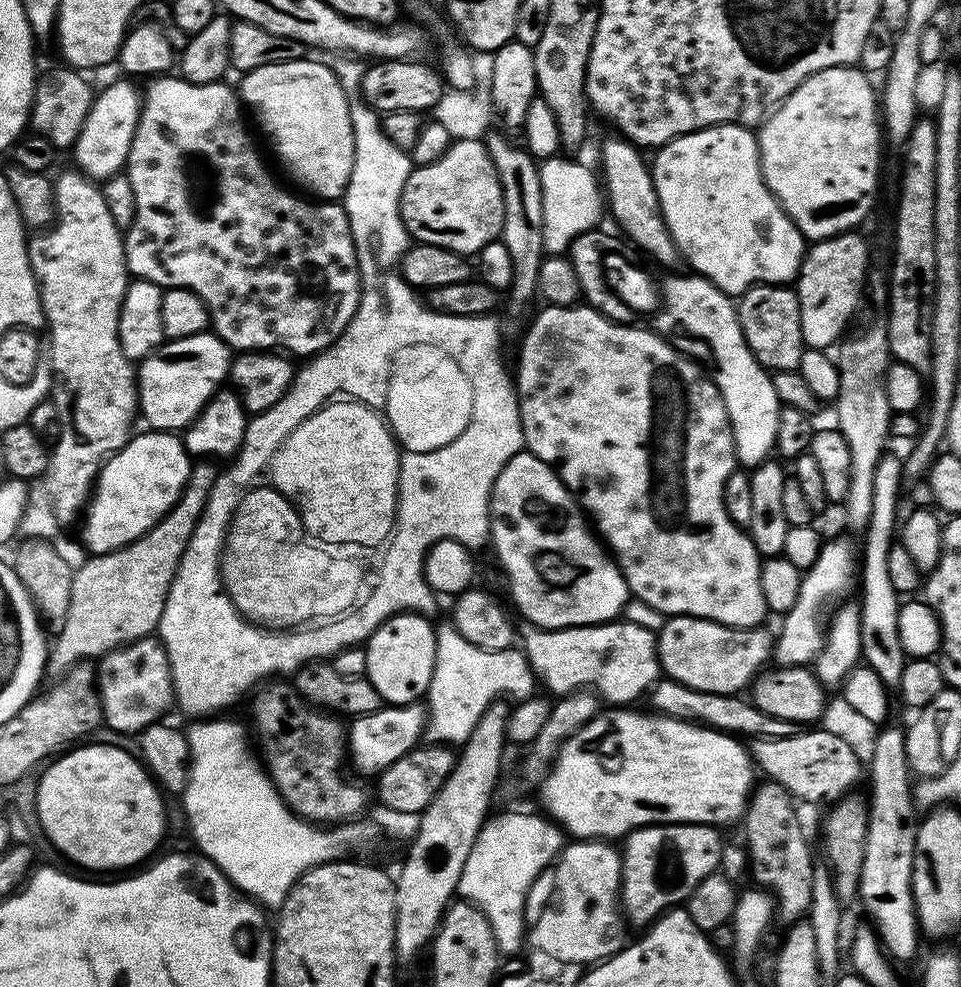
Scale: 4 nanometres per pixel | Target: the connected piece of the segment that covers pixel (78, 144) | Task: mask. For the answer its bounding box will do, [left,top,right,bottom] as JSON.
[74,82,141,182]

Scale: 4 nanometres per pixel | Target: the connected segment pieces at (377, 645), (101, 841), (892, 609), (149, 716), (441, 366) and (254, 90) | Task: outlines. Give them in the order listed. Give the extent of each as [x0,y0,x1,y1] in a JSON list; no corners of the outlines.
[[366,612,436,705],[36,744,164,868],[858,454,906,682],[98,638,174,734],[382,342,474,453],[238,58,356,202]]

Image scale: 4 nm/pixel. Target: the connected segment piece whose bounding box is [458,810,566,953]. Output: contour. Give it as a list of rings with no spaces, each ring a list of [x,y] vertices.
[[[500,810],[496,817],[485,819],[470,850],[470,858],[466,858],[458,885],[459,895],[464,895],[461,897],[467,903],[486,914],[486,922],[490,922],[490,930],[494,930],[496,946],[501,953],[516,952],[519,948],[521,951],[525,947],[524,907],[528,904],[528,891],[535,886],[544,867],[548,863],[549,867],[559,857],[566,844],[565,833],[555,823],[528,811]]]

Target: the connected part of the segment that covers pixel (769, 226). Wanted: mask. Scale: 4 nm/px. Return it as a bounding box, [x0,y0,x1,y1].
[651,126,806,294]

